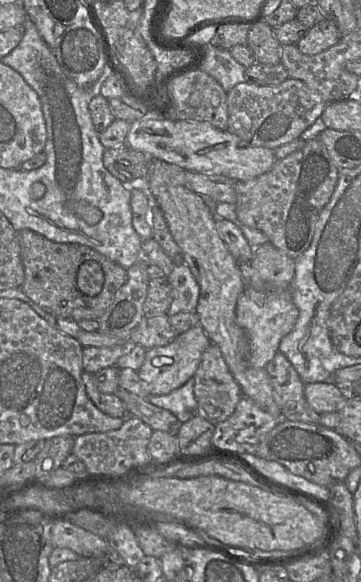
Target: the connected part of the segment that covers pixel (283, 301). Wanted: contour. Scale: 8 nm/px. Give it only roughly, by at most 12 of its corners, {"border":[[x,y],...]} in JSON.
{"border":[[245,286],[237,325],[250,342],[250,366],[266,368],[299,311],[291,287]]}

